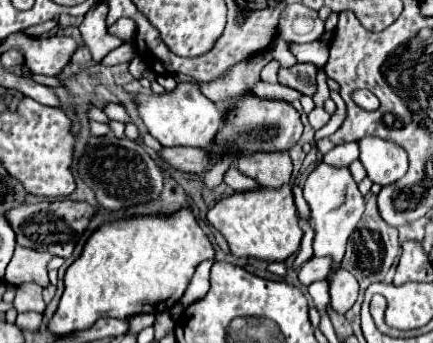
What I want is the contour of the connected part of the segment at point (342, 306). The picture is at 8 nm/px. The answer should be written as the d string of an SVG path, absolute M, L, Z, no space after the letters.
M344 269L334 271L330 275L330 305L332 305L332 309L336 313L344 315L354 305L356 297L358 297L356 279Z

